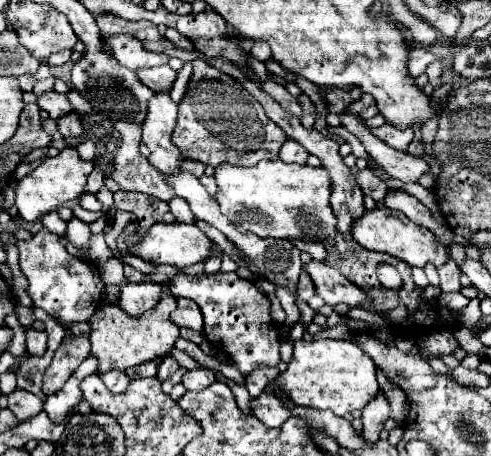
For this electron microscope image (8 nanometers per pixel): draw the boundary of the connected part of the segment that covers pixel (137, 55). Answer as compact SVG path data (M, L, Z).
M128 34L110 36L108 46L114 50L114 58L132 72L140 68L154 68L154 66L168 64L168 56L146 52L142 44L134 36L128 36Z

